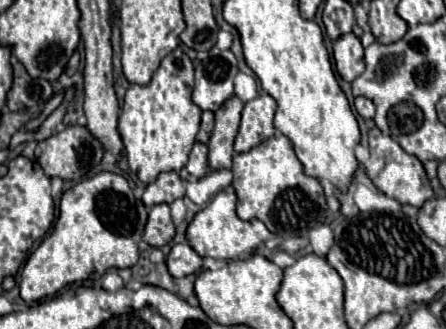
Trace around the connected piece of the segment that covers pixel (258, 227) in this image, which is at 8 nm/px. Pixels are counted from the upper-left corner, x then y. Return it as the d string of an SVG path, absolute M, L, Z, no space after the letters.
M218 192L212 202L206 204L206 208L202 208L194 218L192 222L188 224L188 230L186 230L186 240L188 244L204 258L204 256L210 256L210 258L216 258L216 260L234 260L234 258L240 258L244 254L250 254L254 252L254 248L262 242L262 240L268 240L272 238L272 234L268 232L268 228L260 222L260 220L250 220L250 222L244 222L236 216L236 194L234 192Z

